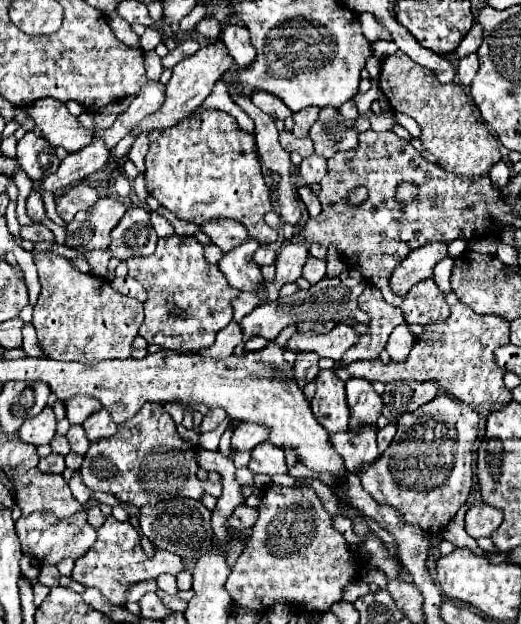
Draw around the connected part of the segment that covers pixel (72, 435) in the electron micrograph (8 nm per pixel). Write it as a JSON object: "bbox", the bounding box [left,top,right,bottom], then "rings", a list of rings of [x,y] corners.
{"bbox":[66,424,90,454],"rings":[[[80,424],[70,426],[70,430],[66,432],[66,438],[68,438],[70,448],[72,448],[74,452],[78,452],[78,454],[86,454],[86,450],[88,450],[88,446],[90,446],[90,440],[86,438],[86,432],[82,430]]]}

